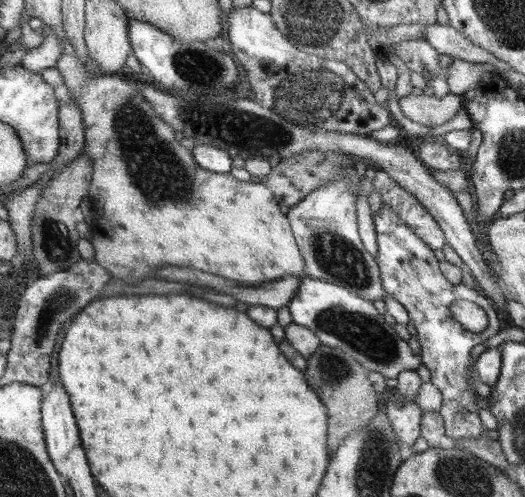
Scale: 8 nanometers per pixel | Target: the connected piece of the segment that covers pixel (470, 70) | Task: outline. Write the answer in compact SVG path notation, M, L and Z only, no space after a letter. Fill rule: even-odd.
M452 58L446 69L446 81L451 94L463 96L469 89L475 88L486 72L498 72L488 63L474 64L457 58Z

